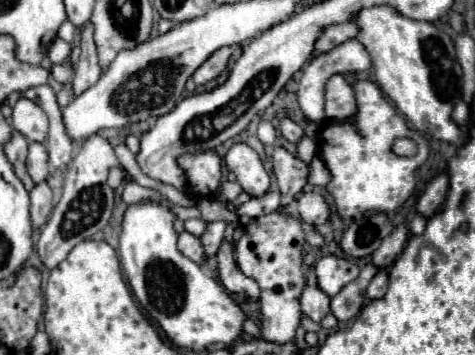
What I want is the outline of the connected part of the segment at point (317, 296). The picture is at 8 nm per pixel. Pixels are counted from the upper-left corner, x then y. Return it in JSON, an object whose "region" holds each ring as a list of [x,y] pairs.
{"region":[[[306,286],[300,298],[302,314],[314,322],[320,322],[330,312],[330,298],[318,286]]]}

